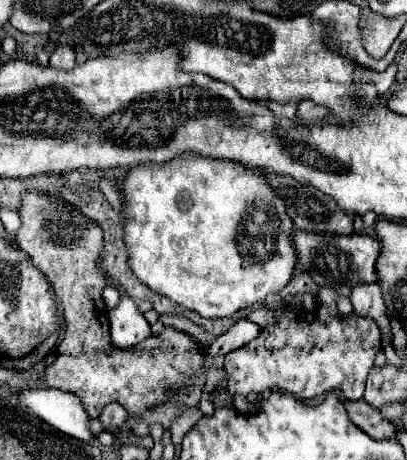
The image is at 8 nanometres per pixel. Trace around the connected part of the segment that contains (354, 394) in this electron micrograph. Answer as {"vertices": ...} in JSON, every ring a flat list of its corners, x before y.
{"vertices":[[321,289,319,293,319,311,317,311,317,319,307,323,297,319,297,313,291,309,285,311,277,311,277,323,267,325,261,329,261,333,245,347,225,355,225,371,227,371,227,395,235,397,235,395,261,395,267,389,281,389,291,393,297,399,311,399,323,393,329,393,333,389,343,391,345,399,349,401,357,401,363,398,365,384,369,369,373,367,373,359,377,355,377,351,381,349,381,333,379,327,373,319,369,317,359,317,359,315,349,315,343,321,337,319,337,309,335,309,335,299,341,295,349,295,349,289]]}

